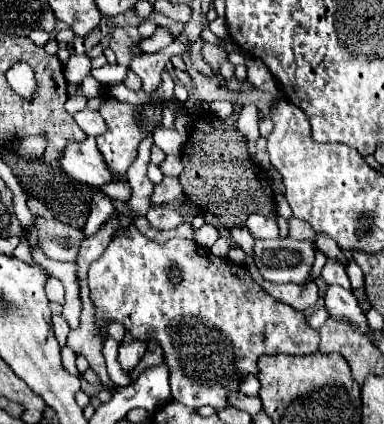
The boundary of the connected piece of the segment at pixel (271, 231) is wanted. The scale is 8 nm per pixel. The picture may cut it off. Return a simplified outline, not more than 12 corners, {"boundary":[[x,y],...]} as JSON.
{"boundary":[[250,215],[246,227],[260,239],[276,239],[280,229],[274,219]]}

